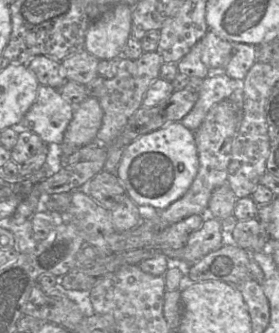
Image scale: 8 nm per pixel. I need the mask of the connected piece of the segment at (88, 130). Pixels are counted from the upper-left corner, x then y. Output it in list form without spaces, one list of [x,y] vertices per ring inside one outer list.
[[[88,96],[74,106],[61,146],[81,147],[92,142],[102,125],[102,119],[103,110],[98,99]]]

